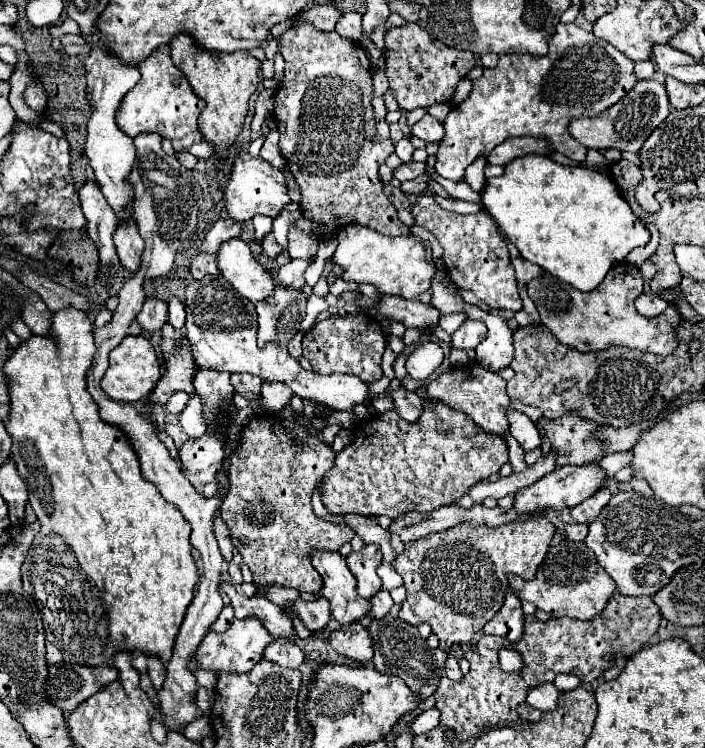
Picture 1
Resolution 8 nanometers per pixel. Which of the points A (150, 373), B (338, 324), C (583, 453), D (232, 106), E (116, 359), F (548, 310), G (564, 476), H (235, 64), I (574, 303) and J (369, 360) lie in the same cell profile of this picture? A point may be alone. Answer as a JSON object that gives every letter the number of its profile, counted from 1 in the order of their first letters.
{"A":1,"B":2,"C":3,"D":4,"E":1,"F":5,"G":6,"H":4,"I":5,"J":2}

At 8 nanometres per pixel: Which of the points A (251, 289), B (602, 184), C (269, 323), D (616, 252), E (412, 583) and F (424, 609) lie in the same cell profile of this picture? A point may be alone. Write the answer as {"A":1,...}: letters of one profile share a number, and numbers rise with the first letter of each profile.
{"A":1,"B":2,"C":3,"D":2,"E":4,"F":4}

